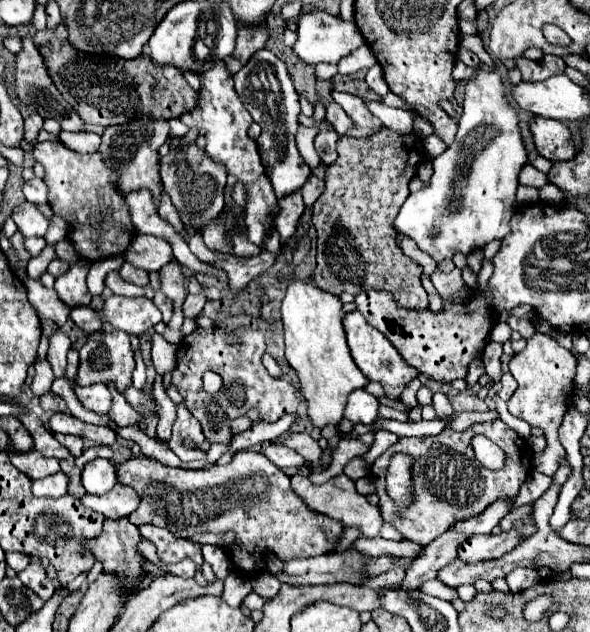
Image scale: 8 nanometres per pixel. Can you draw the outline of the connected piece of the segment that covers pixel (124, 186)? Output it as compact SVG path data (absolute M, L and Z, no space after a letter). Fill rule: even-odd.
M149 117L135 119L127 125L113 125L107 127L103 133L103 143L99 147L99 153L103 155L105 165L119 175L117 189L123 195L129 195L131 191L149 189L153 195L153 203L161 205L161 175L159 175L159 147L169 137L169 125L167 121L151 121Z

